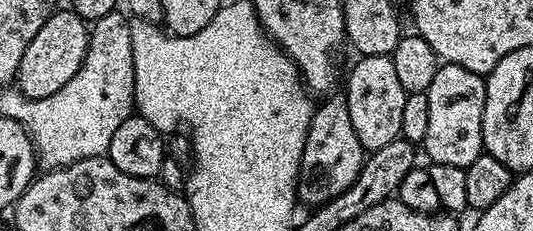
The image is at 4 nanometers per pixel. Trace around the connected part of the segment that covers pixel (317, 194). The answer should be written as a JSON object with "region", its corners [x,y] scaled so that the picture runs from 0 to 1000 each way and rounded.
{"region":[[[629,403],[615,416],[614,437],[602,442],[589,468],[583,541],[578,545],[576,610],[570,619],[570,662],[565,684],[565,753],[559,762],[559,866],[576,896],[597,896],[617,861],[640,844],[660,801],[683,706],[685,658],[666,580],[666,550],[659,532],[657,476],[651,472],[649,429],[642,407]]]}

